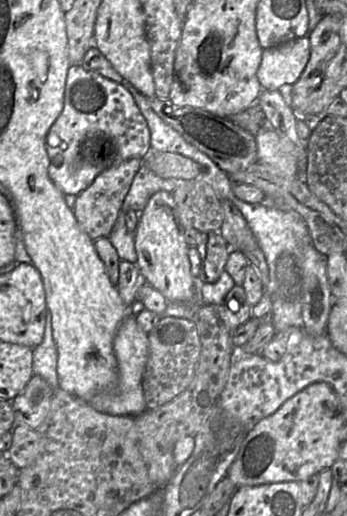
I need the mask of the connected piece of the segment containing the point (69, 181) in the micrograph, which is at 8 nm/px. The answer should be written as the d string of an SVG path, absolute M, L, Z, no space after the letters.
M80 64L71 65L67 72L63 110L46 135L45 148L49 158L49 178L64 195L77 196L104 170L131 158L145 160L151 153L150 130L133 96L124 86L88 71Z

